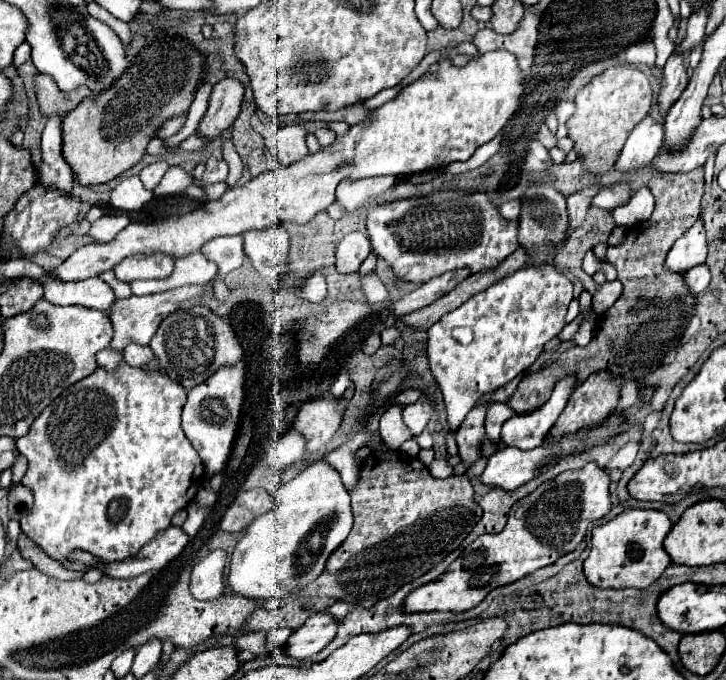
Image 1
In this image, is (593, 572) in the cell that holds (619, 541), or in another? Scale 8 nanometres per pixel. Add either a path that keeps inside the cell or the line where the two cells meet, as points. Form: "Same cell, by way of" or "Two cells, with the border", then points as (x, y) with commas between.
Same cell, by way of (607, 556)

